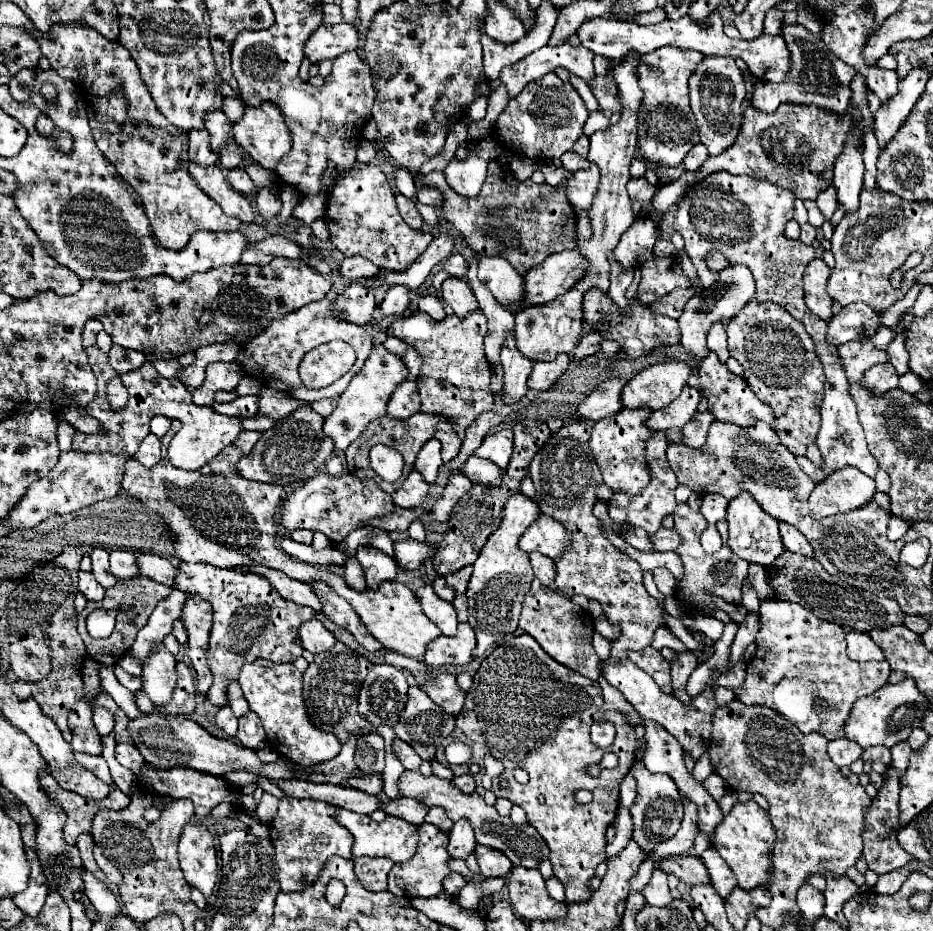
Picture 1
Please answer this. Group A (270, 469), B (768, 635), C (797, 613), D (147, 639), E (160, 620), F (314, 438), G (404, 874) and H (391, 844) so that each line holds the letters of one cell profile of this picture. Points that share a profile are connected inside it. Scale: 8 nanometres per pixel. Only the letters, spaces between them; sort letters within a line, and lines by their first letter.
A F
B C
D E
G
H

